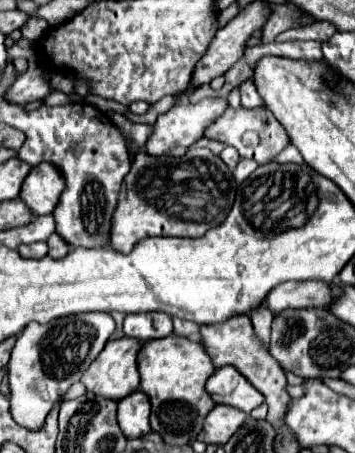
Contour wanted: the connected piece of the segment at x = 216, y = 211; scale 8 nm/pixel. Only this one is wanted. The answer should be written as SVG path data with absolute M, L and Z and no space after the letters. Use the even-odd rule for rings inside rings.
M189 148L185 156L151 156L143 150L133 154L131 170L123 178L119 202L113 212L109 246L127 254L145 236L199 238L211 226L221 224L231 212L237 182L227 164L209 148Z

